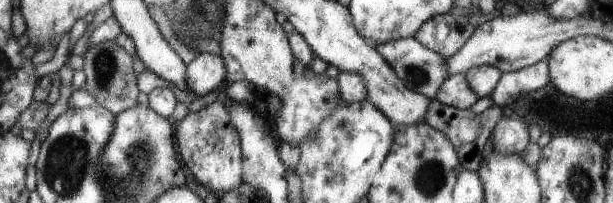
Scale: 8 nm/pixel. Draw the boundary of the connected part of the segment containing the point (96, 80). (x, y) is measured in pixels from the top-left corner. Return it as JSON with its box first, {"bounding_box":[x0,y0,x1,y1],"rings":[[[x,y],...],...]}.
{"bounding_box":[82,40,139,115],"rings":[[[114,40],[90,45],[87,53],[84,53],[84,72],[86,79],[82,88],[92,95],[99,105],[106,107],[107,111],[119,115],[129,107],[135,106],[135,101],[139,97],[139,87],[137,87],[137,75],[131,75],[133,57]]]}

